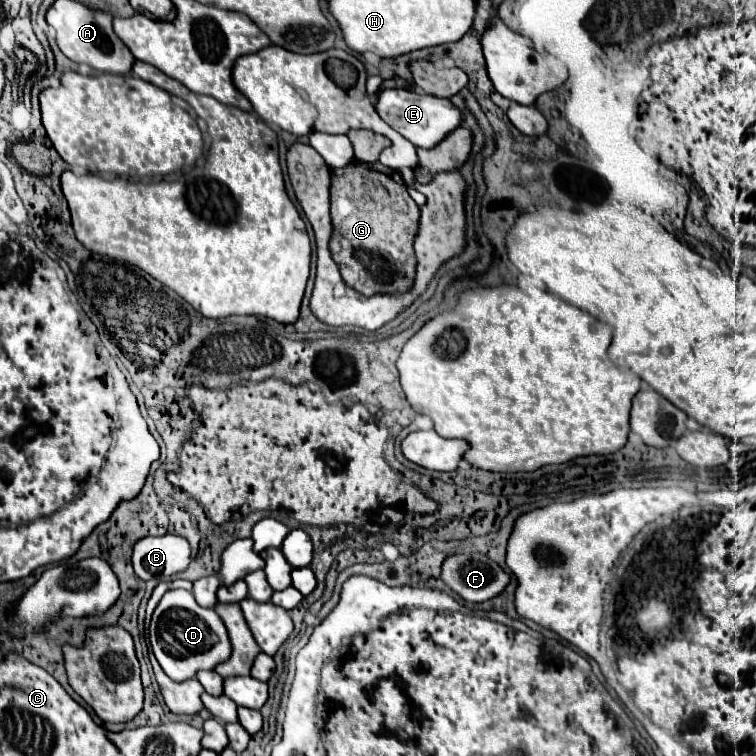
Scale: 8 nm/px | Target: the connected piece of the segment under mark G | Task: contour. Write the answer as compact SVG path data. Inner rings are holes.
M357 163L343 169L333 169L331 179L331 219L333 219L333 237L331 237L331 253L341 269L343 281L359 291L365 297L377 293L407 293L415 281L415 253L413 253L413 239L419 231L419 207L409 197L407 185L401 179L399 171L387 169L379 163Z

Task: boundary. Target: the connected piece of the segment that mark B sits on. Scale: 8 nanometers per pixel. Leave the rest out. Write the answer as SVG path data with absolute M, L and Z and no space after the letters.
M179 535L145 537L135 543L133 569L143 579L169 579L191 561L189 541Z

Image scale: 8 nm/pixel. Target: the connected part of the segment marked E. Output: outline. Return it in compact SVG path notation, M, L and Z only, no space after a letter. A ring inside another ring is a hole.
M385 89L379 95L375 109L387 125L391 125L395 131L405 135L415 147L421 149L431 149L433 145L437 145L437 141L441 141L441 137L445 139L463 121L461 111L449 99L429 97L425 93L407 91L407 89Z

